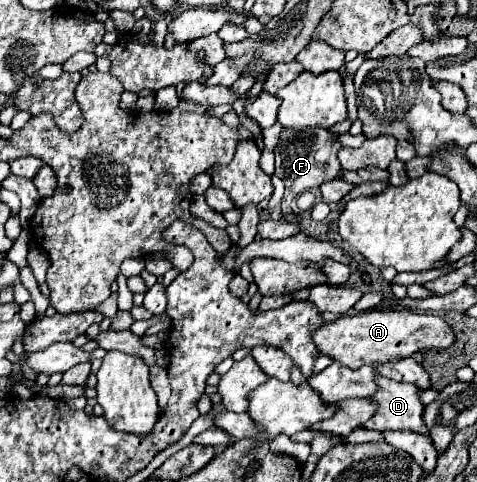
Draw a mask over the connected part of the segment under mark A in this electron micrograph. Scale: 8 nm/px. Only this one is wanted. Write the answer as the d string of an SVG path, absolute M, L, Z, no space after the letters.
M407 309L403 311L367 311L353 317L339 317L327 323L319 335L315 335L319 351L333 361L349 369L359 369L361 365L387 363L411 357L413 353L427 349L447 349L455 343L453 329L435 315L417 315Z

